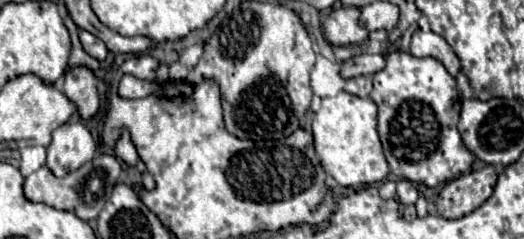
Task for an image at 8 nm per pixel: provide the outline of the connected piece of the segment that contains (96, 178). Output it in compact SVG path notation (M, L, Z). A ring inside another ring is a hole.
M98 155L92 161L88 161L86 165L82 165L80 169L70 171L64 177L56 177L48 167L40 167L38 171L34 171L32 175L26 177L24 195L30 201L46 203L54 209L64 209L64 211L76 213L84 221L90 221L90 219L96 219L98 213L102 211L104 203L108 201L108 195L112 193L116 181L118 181L120 171L122 171L122 167L114 155Z

